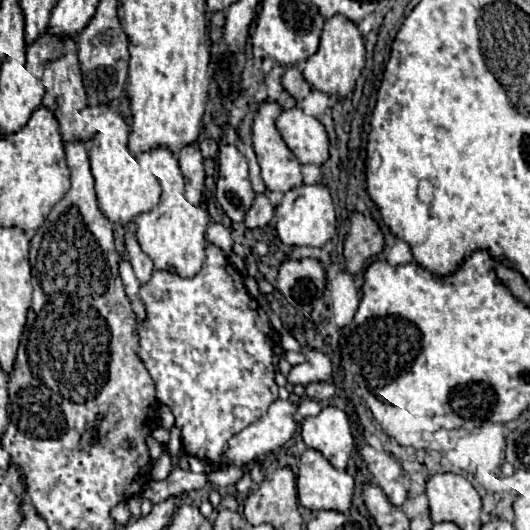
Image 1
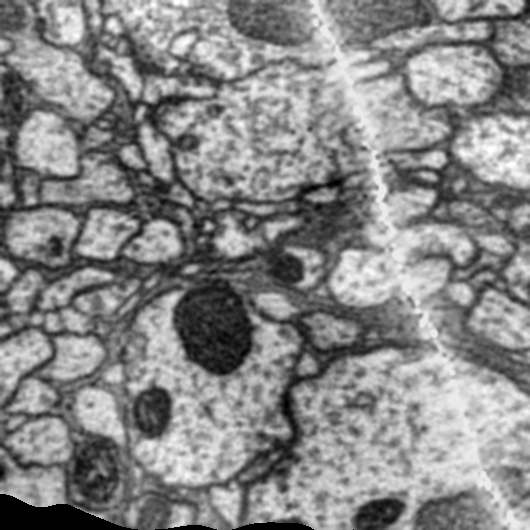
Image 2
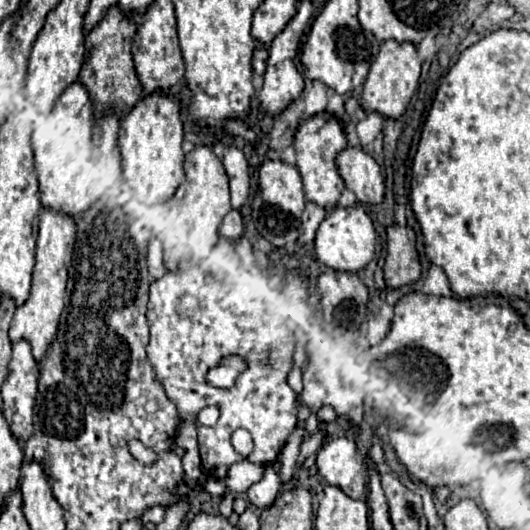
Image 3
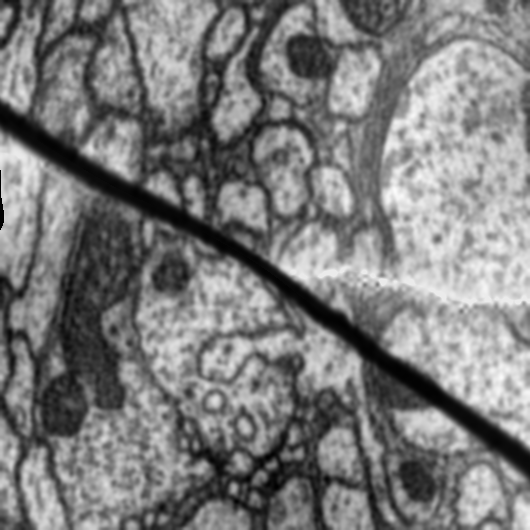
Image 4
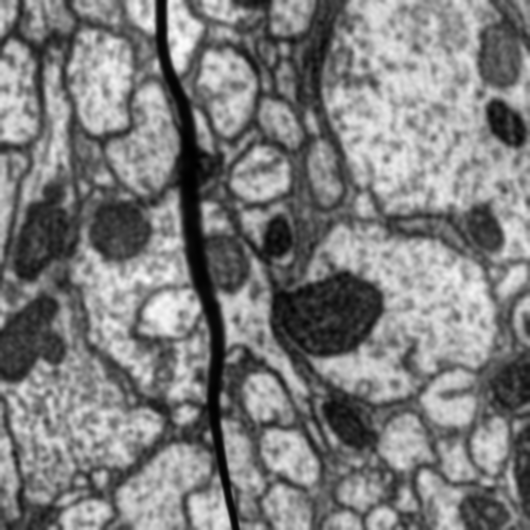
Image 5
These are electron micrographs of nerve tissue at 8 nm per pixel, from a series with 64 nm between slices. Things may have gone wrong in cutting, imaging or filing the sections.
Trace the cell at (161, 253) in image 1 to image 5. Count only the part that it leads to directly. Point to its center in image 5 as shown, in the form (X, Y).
(143, 159)

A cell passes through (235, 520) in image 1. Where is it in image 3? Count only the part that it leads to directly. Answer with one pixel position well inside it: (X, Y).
(249, 523)

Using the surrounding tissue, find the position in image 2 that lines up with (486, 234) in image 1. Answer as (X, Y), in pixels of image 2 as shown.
(310, 454)

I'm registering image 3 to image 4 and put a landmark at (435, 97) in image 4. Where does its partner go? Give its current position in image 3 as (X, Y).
(475, 91)

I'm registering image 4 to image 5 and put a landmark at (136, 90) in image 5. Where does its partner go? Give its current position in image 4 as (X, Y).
(148, 169)

